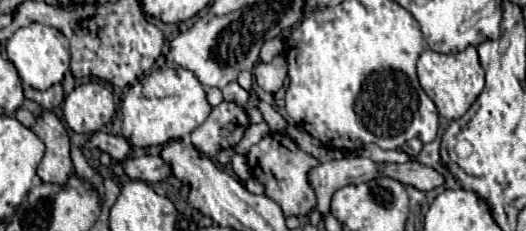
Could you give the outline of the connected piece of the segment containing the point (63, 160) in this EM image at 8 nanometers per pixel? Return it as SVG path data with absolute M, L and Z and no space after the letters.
M45 111L37 117L33 131L45 143L43 161L37 167L37 175L41 181L65 183L67 177L73 173L73 163L69 157L69 135L61 119L53 111Z

